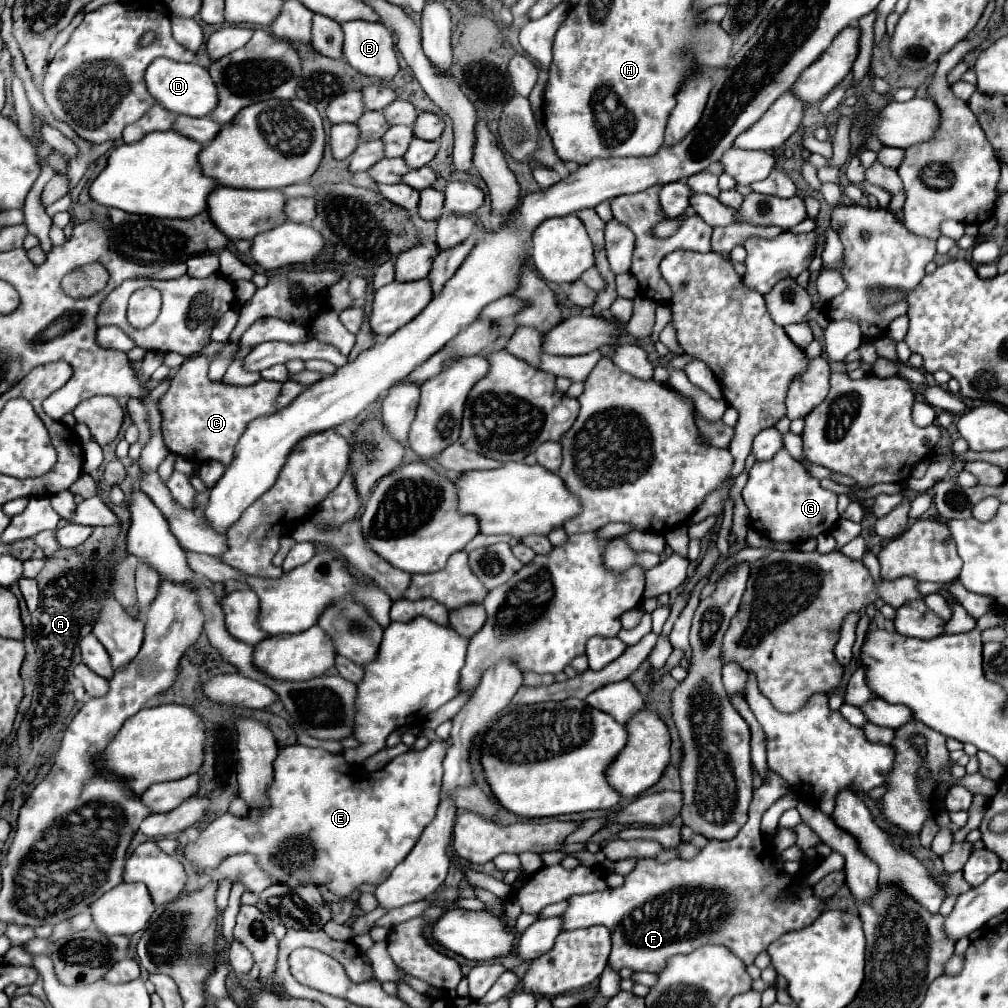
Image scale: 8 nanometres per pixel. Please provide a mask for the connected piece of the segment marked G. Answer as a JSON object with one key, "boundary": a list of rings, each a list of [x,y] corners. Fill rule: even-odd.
{"boundary":[[[780,450],[772,460],[756,462],[752,466],[748,482],[742,490],[742,498],[750,510],[750,524],[776,542],[802,544],[804,540],[818,536],[812,532],[830,532],[840,518],[836,510],[838,496],[830,490],[824,490],[820,482],[812,478],[786,450]]]}

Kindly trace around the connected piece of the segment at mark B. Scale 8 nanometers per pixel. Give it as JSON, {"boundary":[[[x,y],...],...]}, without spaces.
{"boundary":[[[350,20],[340,24],[344,32],[342,54],[362,74],[390,80],[398,72],[392,32],[380,22]]]}

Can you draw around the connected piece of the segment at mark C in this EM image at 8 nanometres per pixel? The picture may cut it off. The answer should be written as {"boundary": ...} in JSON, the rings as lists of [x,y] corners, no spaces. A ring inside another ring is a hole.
{"boundary":[[[190,356],[172,378],[170,390],[160,398],[162,406],[162,436],[170,452],[182,458],[218,460],[224,466],[232,462],[232,452],[246,426],[260,416],[270,416],[276,410],[276,398],[282,390],[280,382],[258,380],[250,386],[234,386],[226,382],[212,382],[208,378],[208,358]]]}

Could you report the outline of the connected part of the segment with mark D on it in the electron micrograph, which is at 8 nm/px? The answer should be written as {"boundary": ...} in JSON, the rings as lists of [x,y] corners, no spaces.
{"boundary":[[[158,58],[146,70],[146,84],[148,84],[148,92],[162,106],[166,106],[166,110],[170,110],[174,114],[202,118],[202,116],[212,114],[214,108],[218,106],[216,84],[212,82],[208,70],[198,66],[198,64],[194,64],[194,62],[184,64],[184,62],[174,62],[174,60]]]}

